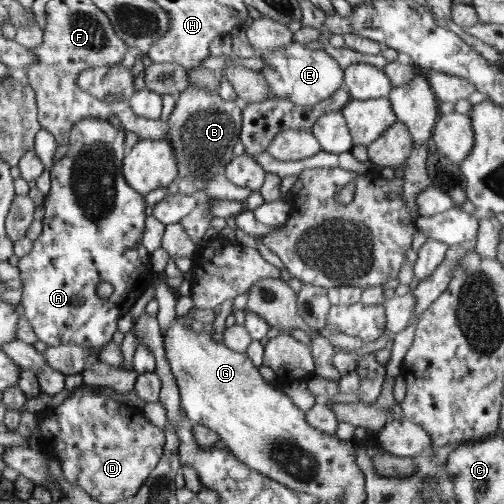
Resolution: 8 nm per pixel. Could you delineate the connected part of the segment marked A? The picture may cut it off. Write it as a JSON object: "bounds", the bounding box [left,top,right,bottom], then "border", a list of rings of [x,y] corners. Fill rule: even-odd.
{"bounds":[16,117,156,354],"border":[[[84,117],[78,119],[78,122],[74,123],[74,127],[70,131],[68,151],[66,155],[53,163],[52,167],[49,167],[50,175],[50,190],[45,194],[43,206],[44,206],[44,224],[43,232],[38,239],[33,241],[33,247],[31,251],[19,258],[16,267],[20,269],[20,280],[23,283],[22,297],[20,304],[24,307],[24,316],[26,320],[32,325],[36,337],[45,342],[49,346],[58,345],[80,345],[83,347],[90,347],[94,349],[96,353],[100,354],[100,351],[104,349],[106,343],[110,343],[114,336],[118,333],[117,322],[120,316],[125,312],[128,312],[133,302],[142,296],[142,293],[148,286],[154,282],[156,273],[152,270],[150,263],[150,256],[146,248],[144,248],[142,242],[142,234],[145,230],[145,221],[147,220],[146,213],[144,212],[145,197],[139,192],[136,192],[124,178],[122,174],[122,164],[124,160],[124,138],[126,138],[127,130],[123,127],[115,128],[108,119],[98,119],[98,117]],[[102,282],[109,282],[114,290],[108,298],[103,298],[98,293],[98,285]]]}

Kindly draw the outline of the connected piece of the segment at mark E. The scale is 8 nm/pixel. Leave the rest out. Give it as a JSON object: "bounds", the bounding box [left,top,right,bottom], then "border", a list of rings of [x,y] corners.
{"bounds":[262,41,345,107],"border":[[[297,41],[288,46],[276,48],[262,54],[263,67],[272,97],[289,100],[294,104],[307,107],[314,106],[322,100],[328,100],[342,88],[345,88],[344,70],[326,51],[325,47],[310,50]]]}

